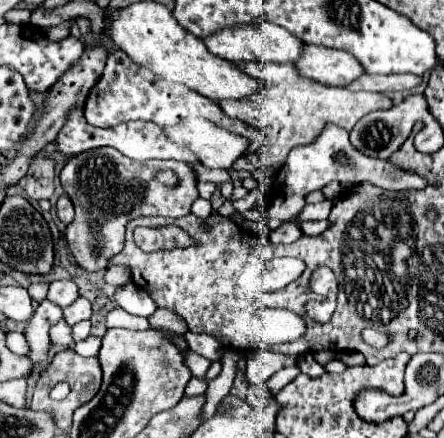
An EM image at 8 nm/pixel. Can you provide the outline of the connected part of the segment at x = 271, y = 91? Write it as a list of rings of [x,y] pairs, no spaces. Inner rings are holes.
[[[238,62],[236,64],[244,74],[262,82],[262,90],[240,98],[240,100],[226,100],[218,102],[218,106],[230,116],[238,118],[246,124],[256,126],[264,134],[264,146],[256,152],[258,166],[266,166],[268,162],[274,168],[282,168],[286,154],[300,144],[310,144],[326,124],[334,122],[346,130],[362,118],[362,114],[384,110],[392,106],[392,100],[378,92],[352,92],[348,88],[334,88],[324,86],[318,82],[310,82],[300,78],[292,64],[278,64],[278,62]]]

